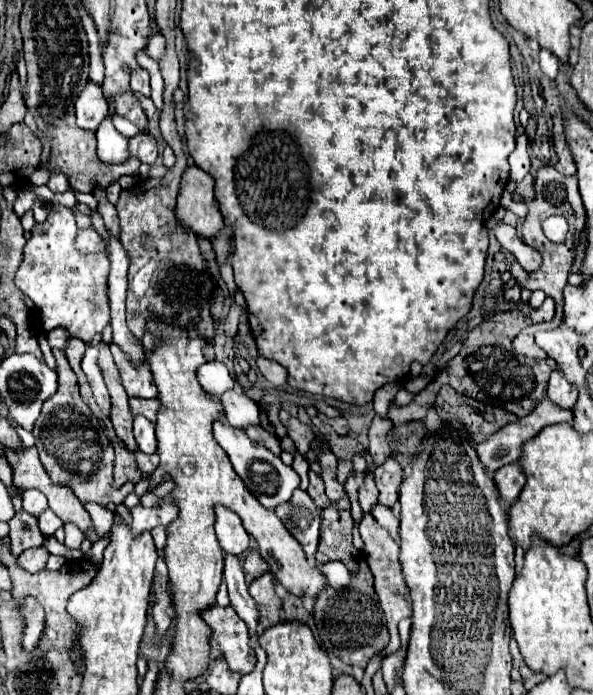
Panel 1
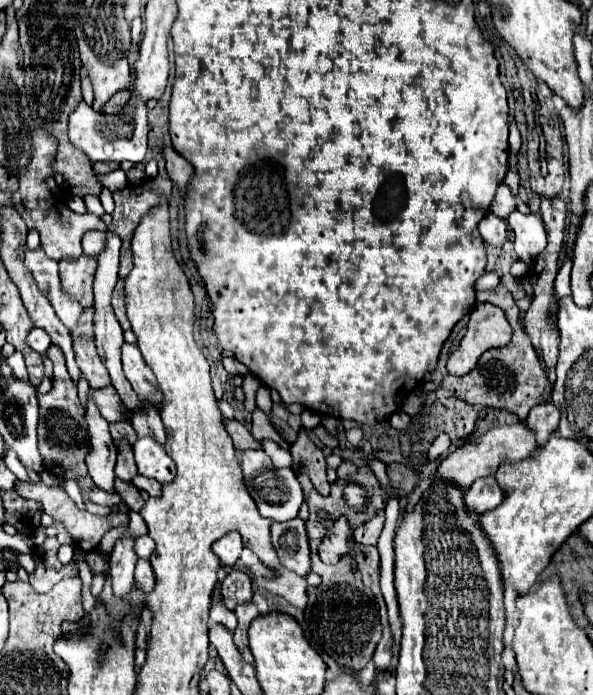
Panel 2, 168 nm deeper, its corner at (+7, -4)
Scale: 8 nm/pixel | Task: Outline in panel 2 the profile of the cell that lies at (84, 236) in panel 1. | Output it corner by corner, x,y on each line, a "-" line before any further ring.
81,256
79,260
61,260
59,262
59,278
61,288
75,298
79,304
93,306
93,276
95,276
97,260
91,256

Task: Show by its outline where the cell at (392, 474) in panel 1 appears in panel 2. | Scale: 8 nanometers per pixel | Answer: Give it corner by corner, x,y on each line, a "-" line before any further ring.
379,512
371,522
363,524
355,530
355,540
363,546
375,546
381,530
383,530
383,514

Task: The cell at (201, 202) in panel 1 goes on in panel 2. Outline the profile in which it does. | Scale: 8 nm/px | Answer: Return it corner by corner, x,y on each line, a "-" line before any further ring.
163,146
163,156
165,156
165,162
167,162
167,172
169,172
171,180
179,186
181,194
185,196
187,184
189,184
189,180
193,176
191,164
181,154
177,154
173,146

